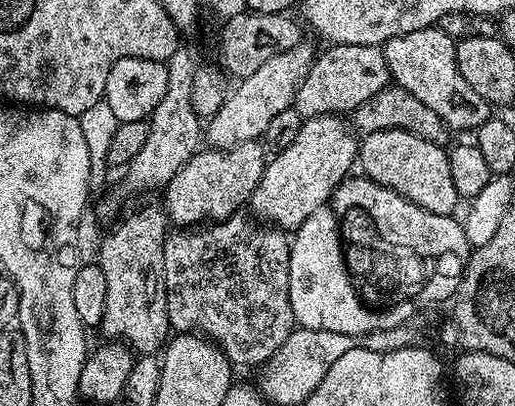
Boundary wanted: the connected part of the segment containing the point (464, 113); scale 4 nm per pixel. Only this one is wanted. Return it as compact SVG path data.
M439 27L410 31L406 35L398 35L385 41L382 48L386 67L392 72L392 81L401 85L414 99L426 103L426 107L448 125L449 130L468 129L475 131L479 125L486 123L490 116L490 106L466 79L462 79L462 71L458 71L456 62L456 43L454 38L446 35Z

